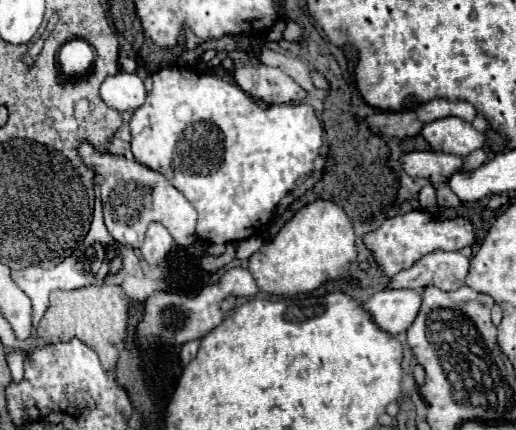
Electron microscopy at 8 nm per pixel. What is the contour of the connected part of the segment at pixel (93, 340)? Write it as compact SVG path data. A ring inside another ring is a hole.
M102 284L102 286L84 286L78 290L54 290L50 294L50 306L40 320L38 336L46 342L60 342L70 338L80 338L84 344L94 348L104 364L104 370L114 370L118 352L124 348L126 322L128 322L130 298L120 286Z

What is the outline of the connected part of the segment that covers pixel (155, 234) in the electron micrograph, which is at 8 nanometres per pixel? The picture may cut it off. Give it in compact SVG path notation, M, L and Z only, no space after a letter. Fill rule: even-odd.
M152 222L146 230L146 240L144 240L140 252L146 258L146 262L158 264L158 262L164 262L164 258L170 252L172 244L174 244L174 240L168 234L168 230L162 224Z

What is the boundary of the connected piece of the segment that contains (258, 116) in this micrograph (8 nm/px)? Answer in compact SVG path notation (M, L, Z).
M180 66L164 67L152 75L152 92L146 96L146 102L132 114L130 120L130 134L132 134L132 152L136 162L162 172L174 188L178 188L190 202L192 206L198 210L198 226L196 226L196 234L200 236L200 240L206 242L214 242L214 244L226 244L226 242L236 242L236 240L244 240L250 236L258 236L266 230L272 212L276 210L276 204L300 182L300 178L306 178L312 170L314 170L314 158L318 156L318 150L322 146L322 124L314 114L314 108L308 104L272 104L268 106L268 110L260 108L246 92L242 92L236 84L228 84L215 75L208 73L198 73L198 71Z

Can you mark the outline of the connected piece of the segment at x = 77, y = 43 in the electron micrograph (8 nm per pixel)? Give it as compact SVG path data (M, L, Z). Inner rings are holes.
M68 40L58 52L58 70L66 80L84 78L94 66L94 48L82 40Z

